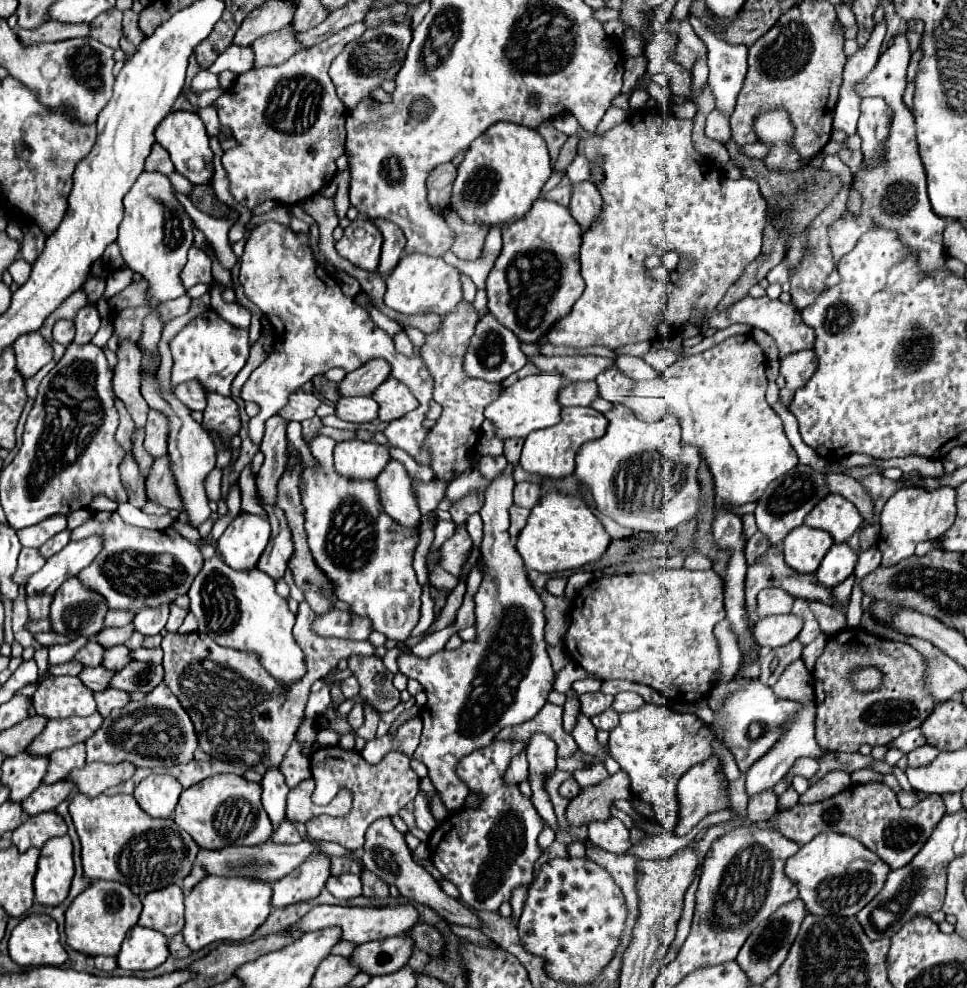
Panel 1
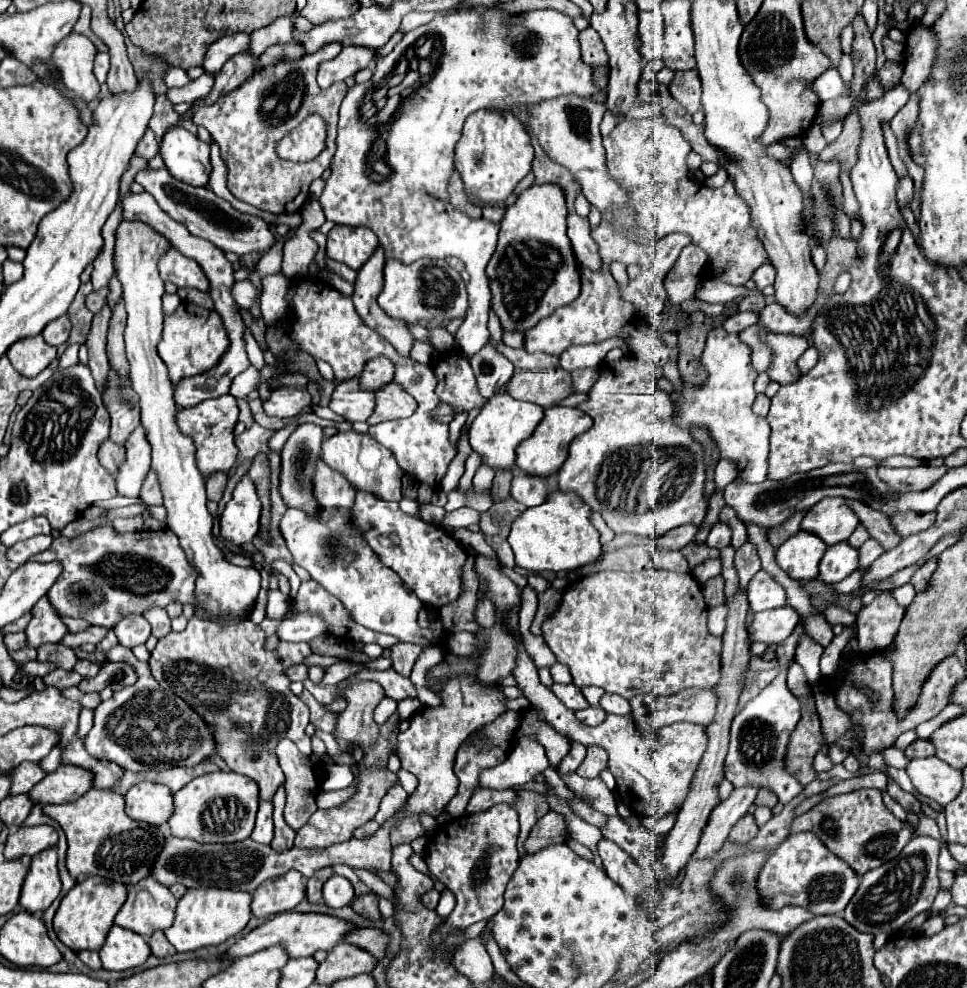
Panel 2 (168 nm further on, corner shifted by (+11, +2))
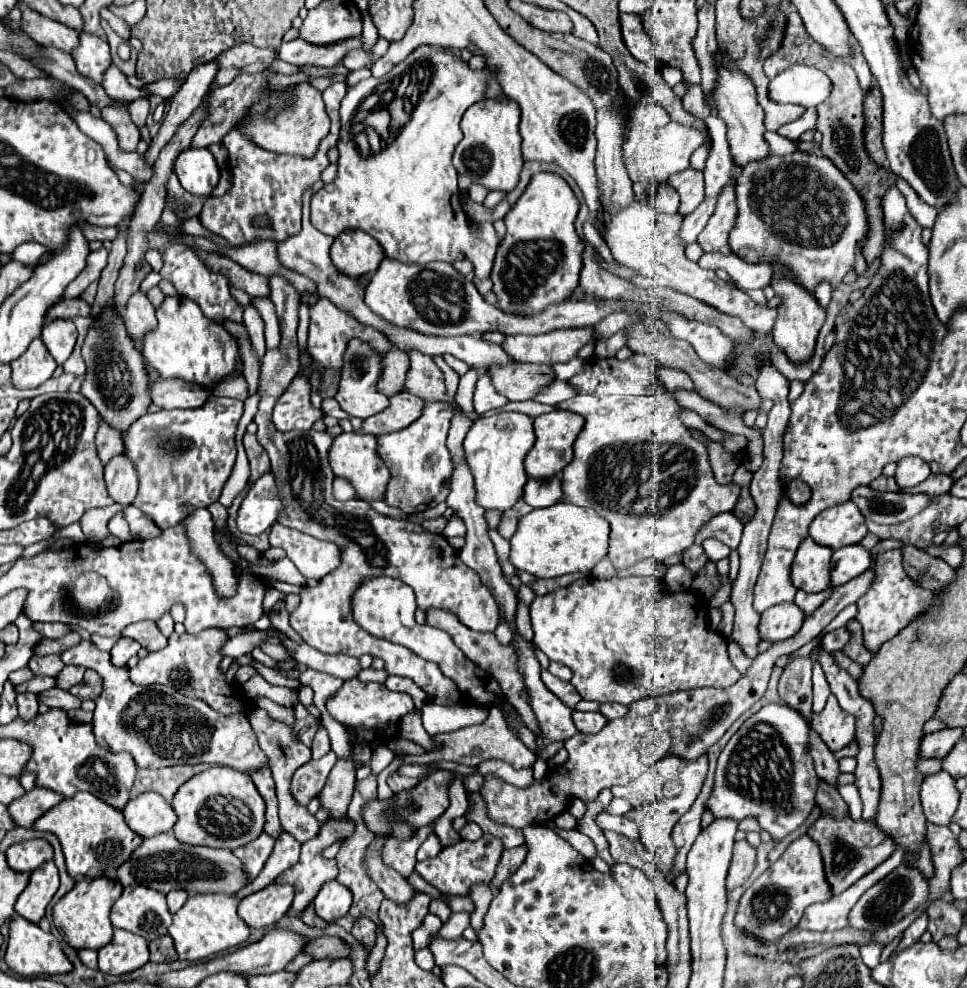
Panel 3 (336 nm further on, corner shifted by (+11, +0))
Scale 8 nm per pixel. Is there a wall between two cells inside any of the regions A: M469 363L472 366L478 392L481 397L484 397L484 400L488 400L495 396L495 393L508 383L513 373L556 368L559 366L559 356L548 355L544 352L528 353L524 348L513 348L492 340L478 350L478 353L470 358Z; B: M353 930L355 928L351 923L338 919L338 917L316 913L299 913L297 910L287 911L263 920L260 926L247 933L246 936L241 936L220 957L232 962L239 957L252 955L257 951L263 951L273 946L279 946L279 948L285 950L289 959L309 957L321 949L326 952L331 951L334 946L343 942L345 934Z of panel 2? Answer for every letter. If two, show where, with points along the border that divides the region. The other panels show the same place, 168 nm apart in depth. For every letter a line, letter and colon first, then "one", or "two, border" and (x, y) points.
A: two, border (491, 342), (492, 348), (500, 353), (513, 366), (515, 371)
B: one

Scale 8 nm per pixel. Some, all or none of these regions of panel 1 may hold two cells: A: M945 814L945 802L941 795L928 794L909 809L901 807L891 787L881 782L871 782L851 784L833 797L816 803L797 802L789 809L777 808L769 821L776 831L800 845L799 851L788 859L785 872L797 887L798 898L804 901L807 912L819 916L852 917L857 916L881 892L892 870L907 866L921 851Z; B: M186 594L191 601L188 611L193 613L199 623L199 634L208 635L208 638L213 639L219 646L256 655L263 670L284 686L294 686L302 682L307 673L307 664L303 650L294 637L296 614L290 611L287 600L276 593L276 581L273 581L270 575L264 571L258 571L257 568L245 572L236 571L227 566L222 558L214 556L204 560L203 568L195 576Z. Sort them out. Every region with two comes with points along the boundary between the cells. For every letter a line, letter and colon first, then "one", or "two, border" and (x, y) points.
A: two, border (800, 846), (819, 832), (836, 831), (848, 834), (858, 840), (892, 869)
B: one

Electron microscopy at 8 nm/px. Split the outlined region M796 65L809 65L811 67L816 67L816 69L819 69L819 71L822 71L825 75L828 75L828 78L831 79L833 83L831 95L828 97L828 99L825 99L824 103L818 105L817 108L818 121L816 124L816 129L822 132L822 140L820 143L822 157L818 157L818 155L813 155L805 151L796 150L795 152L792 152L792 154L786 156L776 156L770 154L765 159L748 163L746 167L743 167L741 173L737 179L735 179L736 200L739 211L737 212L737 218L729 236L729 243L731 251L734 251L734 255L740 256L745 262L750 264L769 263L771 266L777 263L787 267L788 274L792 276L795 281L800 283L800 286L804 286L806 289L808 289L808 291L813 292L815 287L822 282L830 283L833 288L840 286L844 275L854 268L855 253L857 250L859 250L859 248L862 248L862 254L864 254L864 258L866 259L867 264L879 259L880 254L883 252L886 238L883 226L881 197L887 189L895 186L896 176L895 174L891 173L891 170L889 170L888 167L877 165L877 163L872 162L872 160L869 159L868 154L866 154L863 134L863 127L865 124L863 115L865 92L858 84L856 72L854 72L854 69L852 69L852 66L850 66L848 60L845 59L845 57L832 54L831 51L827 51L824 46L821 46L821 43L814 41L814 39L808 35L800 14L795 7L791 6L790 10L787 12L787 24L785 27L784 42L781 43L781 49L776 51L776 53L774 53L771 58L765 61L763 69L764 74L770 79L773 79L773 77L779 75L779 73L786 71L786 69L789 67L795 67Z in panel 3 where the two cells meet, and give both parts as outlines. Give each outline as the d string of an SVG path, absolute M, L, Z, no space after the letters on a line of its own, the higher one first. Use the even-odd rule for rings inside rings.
M791 6L787 12L787 24L781 49L765 61L763 69L764 74L773 79L779 73L796 65L816 67L832 80L831 95L817 108L816 129L822 132L820 143L822 156L834 163L838 170L846 176L846 179L850 180L850 183L856 188L856 192L859 192L864 201L865 212L867 212L867 238L863 241L862 254L864 254L864 258L869 264L878 260L883 252L886 236L884 234L881 197L887 189L895 186L896 176L891 173L888 167L872 162L866 154L863 134L865 92L858 84L856 72L845 57L832 54L831 51L827 51L824 46L821 46L821 43L814 41L808 35L800 14L795 7Z
M799 150L786 156L770 154L765 159L748 163L746 167L742 168L741 173L735 180L736 200L739 211L729 236L730 248L731 251L734 251L734 255L740 256L745 262L750 264L769 263L771 266L775 263L781 264L787 267L788 274L800 283L800 286L806 287L810 292L813 292L815 287L822 282L830 283L833 288L840 286L844 275L854 268L855 253L859 248L863 248L863 241L867 238L867 212L865 212L864 201L860 197L859 192L856 192L856 188L850 183L850 180L846 179L846 176L838 170L834 163L831 163L824 156L818 157L818 155Z

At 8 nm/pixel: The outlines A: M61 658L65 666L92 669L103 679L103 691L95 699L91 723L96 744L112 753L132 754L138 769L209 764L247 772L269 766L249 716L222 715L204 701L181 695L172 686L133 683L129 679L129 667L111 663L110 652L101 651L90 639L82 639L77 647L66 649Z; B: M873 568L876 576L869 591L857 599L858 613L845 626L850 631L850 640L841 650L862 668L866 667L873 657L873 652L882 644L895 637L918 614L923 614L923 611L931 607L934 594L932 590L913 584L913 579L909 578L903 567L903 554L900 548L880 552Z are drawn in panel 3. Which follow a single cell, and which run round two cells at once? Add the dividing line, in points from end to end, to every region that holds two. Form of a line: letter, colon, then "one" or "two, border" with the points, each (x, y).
A: one
B: two, border (854, 618), (859, 622), (863, 644), (872, 652)

